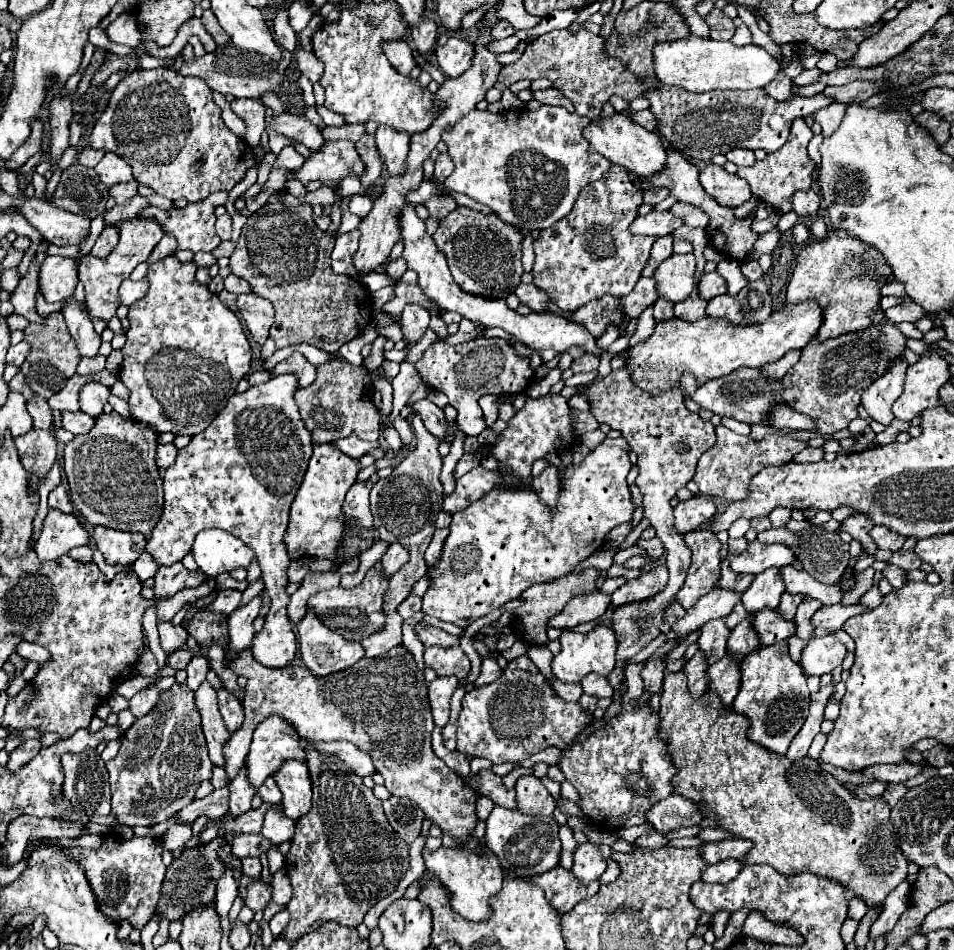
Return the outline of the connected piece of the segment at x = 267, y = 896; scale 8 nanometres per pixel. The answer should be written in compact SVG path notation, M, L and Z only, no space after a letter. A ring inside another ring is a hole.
M252 881L248 885L248 899L246 905L252 911L262 911L266 907L266 903L270 903L272 899L272 887L266 885L264 881Z

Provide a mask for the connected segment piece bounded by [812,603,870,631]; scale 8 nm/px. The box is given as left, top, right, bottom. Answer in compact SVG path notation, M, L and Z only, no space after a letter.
M842 603L826 605L814 613L812 621L814 621L814 627L828 627L828 629L836 631L836 629L842 629L846 619L866 613L866 611L870 611L866 605L848 605L848 607Z

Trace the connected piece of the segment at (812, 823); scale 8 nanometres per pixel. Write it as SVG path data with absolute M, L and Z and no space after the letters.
M684 671L664 673L660 721L660 733L666 733L668 753L678 769L674 791L686 799L698 801L704 815L716 819L720 827L732 831L734 837L750 839L754 843L750 857L744 859L746 865L766 863L784 875L810 871L814 875L836 879L856 897L862 897L870 907L882 905L886 895L906 879L908 861L904 861L906 857L902 855L890 823L890 807L882 797L858 799L852 789L824 773L816 759L804 757L788 761L750 741L746 735L750 719L736 713L732 707L726 707L714 691L706 691L700 699L694 699L688 691Z

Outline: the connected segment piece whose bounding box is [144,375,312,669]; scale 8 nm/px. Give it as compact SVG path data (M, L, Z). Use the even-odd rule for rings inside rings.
M278 375L272 377L268 383L250 387L246 393L236 393L234 397L230 397L222 413L210 423L210 427L194 435L192 441L178 451L176 463L162 473L164 511L144 547L144 551L150 553L158 565L172 565L176 561L182 561L184 555L190 553L196 533L200 533L202 529L216 527L238 537L240 541L244 541L246 547L254 549L262 569L264 591L270 595L272 603L262 631L254 635L252 655L258 663L272 669L290 665L298 649L296 635L292 631L286 611L290 603L290 595L286 593L286 585L288 585L286 573L288 573L290 559L282 545L282 537L286 533L290 505L298 493L298 487L308 467L308 459L312 455L312 439L310 439L310 431L304 427L304 421L298 413L298 405L294 401L296 389L298 389L296 375Z

